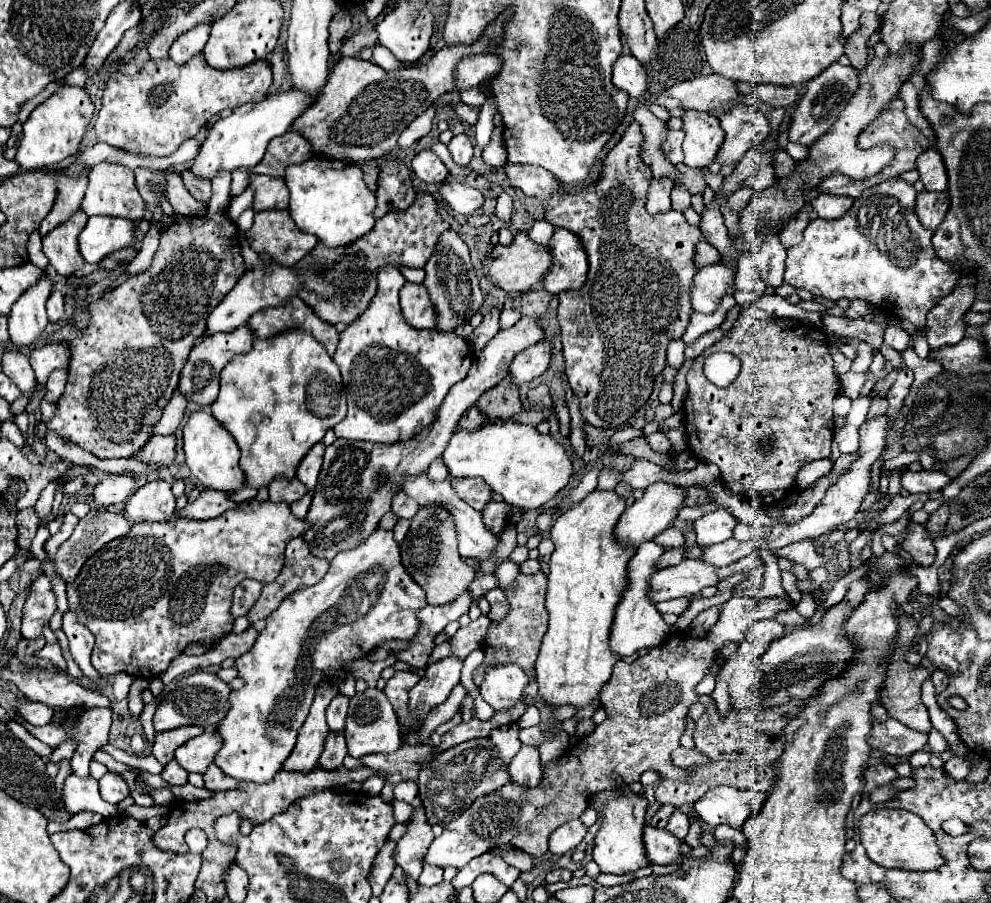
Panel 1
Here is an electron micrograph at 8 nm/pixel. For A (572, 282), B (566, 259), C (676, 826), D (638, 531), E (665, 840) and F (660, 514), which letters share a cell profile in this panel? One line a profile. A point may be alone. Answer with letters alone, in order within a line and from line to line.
A B
C
D F
E

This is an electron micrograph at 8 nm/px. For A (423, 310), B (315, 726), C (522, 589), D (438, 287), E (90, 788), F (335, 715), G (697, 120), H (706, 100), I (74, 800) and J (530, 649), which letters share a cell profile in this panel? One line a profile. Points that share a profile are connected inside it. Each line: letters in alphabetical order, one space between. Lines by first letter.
A
B
C J
D
E I
F
G
H

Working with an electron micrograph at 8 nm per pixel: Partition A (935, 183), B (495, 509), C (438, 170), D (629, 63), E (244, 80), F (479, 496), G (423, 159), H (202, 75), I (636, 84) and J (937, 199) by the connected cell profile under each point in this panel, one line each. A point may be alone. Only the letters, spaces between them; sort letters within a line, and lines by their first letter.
A
B
C G
D I
E H
F
J

